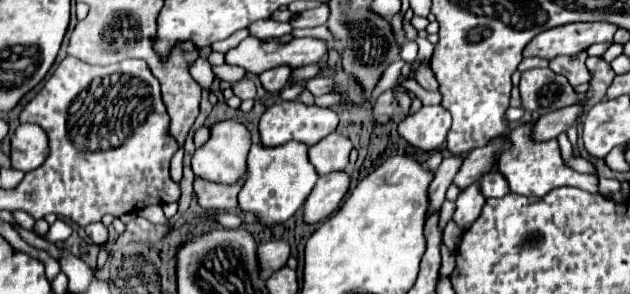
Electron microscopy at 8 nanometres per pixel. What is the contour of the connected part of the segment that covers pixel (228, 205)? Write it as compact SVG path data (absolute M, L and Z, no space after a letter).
M242 175L236 183L224 185L206 181L202 177L194 177L194 193L198 199L198 205L206 211L232 211L238 209L238 191L242 189L246 181L246 175Z

